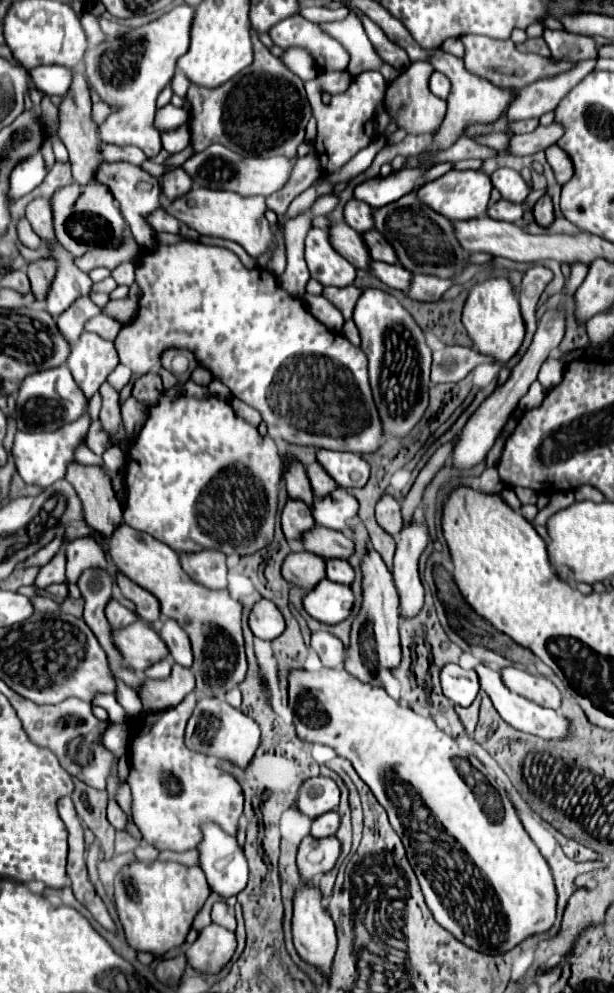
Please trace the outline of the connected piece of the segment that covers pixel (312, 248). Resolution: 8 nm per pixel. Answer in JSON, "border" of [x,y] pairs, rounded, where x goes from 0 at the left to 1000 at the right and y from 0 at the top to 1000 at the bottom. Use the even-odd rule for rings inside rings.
{"border":[[[503,232],[497,242],[497,262],[507,280],[526,288],[568,288],[578,282],[578,270],[539,248],[536,232]]]}

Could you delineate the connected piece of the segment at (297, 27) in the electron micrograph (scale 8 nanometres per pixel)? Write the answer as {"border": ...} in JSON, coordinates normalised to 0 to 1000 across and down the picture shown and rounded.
{"border":[[[489,14],[451,24],[438,36],[458,48],[493,47],[493,50],[507,52],[513,64],[565,64],[565,50],[559,44],[524,29],[515,29],[513,24]]]}

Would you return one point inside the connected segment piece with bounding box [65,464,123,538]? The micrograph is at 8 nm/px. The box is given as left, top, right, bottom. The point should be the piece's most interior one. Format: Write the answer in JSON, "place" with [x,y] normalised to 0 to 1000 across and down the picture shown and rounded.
{"place":[166,515]}

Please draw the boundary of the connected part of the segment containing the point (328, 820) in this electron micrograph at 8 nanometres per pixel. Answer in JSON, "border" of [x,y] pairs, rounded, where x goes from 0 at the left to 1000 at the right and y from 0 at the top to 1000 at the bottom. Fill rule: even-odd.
{"border":[[[533,818],[520,824],[510,826],[510,832],[507,832],[507,840],[516,842],[516,844],[529,844],[529,842],[542,842],[555,832],[555,822],[552,818]]]}

